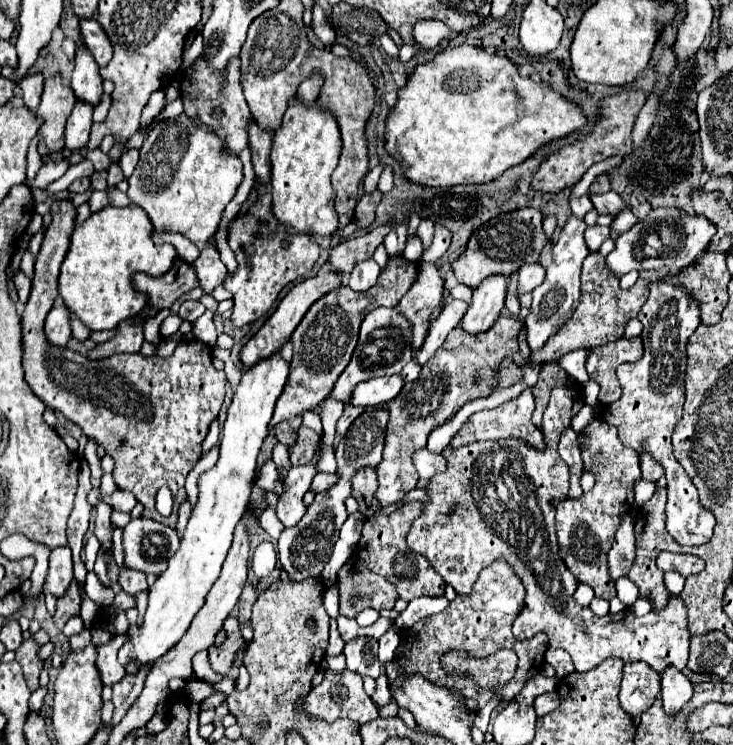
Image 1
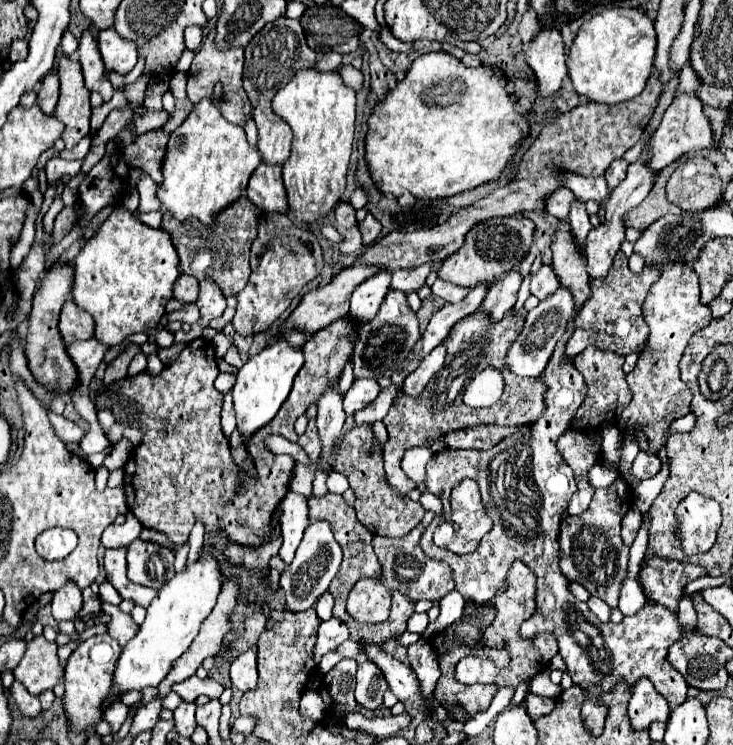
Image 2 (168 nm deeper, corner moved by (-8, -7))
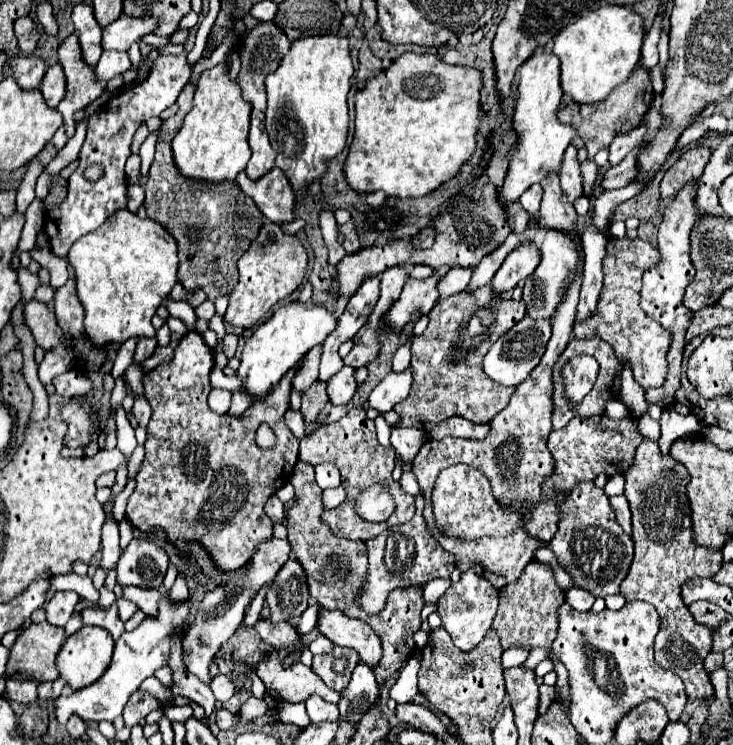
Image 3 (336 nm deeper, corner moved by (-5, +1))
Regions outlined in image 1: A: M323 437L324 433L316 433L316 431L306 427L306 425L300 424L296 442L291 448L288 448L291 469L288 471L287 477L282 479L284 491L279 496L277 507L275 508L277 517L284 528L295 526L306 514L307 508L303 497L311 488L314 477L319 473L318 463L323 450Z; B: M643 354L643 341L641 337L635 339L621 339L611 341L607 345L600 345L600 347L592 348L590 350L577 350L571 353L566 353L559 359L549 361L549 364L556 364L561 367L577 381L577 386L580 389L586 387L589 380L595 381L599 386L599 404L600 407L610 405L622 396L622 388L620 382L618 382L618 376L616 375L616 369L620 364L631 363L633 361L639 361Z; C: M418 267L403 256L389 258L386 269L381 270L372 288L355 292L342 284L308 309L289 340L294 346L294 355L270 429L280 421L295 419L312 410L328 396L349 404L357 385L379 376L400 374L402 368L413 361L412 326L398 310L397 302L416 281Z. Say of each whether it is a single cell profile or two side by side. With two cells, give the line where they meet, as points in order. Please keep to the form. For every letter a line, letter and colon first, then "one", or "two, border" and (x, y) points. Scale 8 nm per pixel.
A: two, border (317, 433), (318, 440), (314, 454), (308, 462), (291, 466)
B: two, border (588, 350), (584, 360), (584, 367), (589, 379)
C: two, border (396, 308), (376, 306), (363, 317), (350, 359), (337, 377), (330, 391), (331, 395)

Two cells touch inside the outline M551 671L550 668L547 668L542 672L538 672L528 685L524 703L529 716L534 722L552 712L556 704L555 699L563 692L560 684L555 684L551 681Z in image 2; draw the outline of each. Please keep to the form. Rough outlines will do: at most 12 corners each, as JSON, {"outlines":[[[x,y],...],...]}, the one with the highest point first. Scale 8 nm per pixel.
{"outlines":[[[552,670],[538,672],[528,685],[528,692],[542,698],[557,699],[560,684],[550,679]],[[527,692],[524,703],[535,720],[550,714],[556,701]]]}

